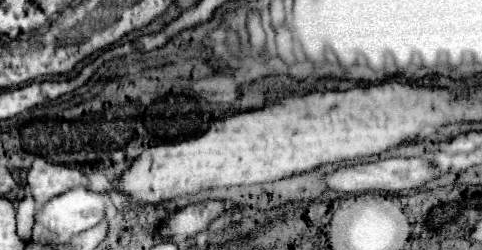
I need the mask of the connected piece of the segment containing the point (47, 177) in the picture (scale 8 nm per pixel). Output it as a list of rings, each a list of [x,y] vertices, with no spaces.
[[[35,160],[33,168],[27,174],[27,184],[31,188],[31,194],[33,194],[33,200],[37,202],[37,206],[43,206],[51,198],[55,198],[75,186],[89,186],[89,178],[83,172],[69,168],[69,166]]]

